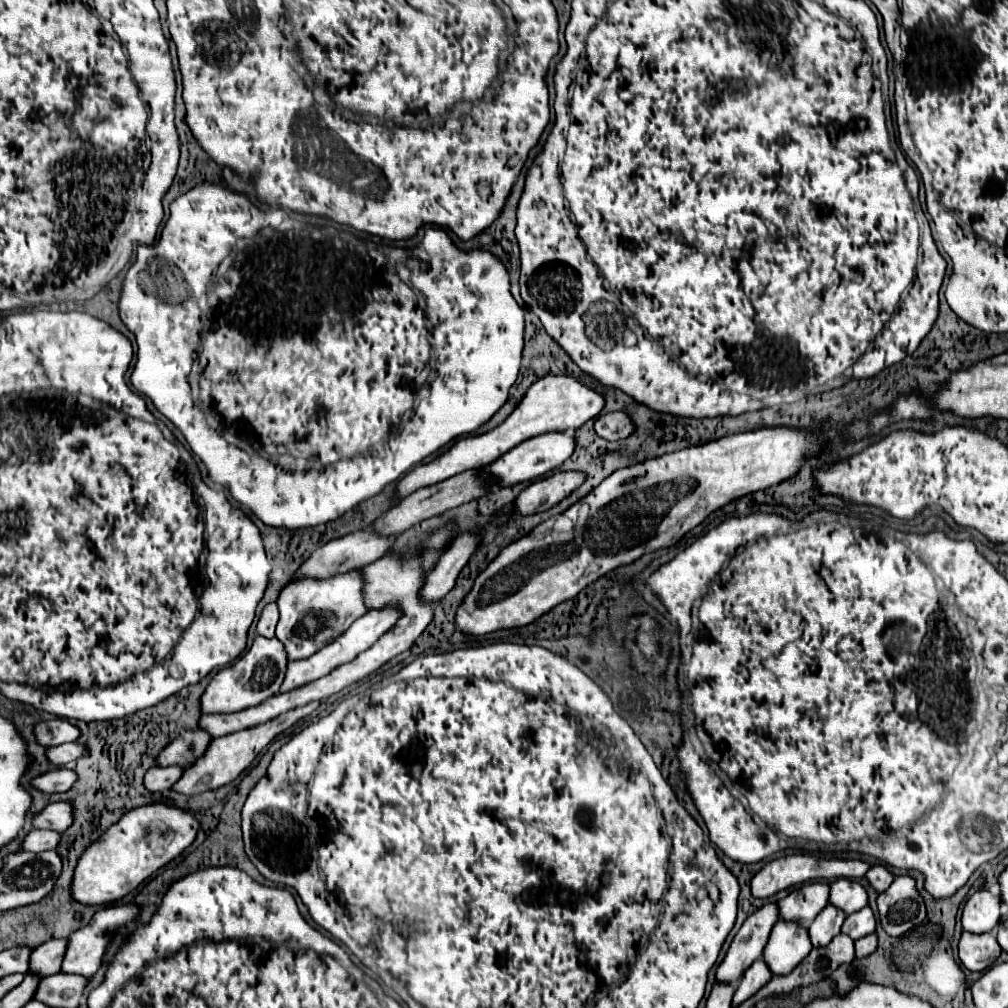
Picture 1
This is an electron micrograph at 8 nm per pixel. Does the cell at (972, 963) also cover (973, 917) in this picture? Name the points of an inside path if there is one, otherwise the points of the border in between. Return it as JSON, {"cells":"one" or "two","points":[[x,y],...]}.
{"cells":"two","points":[[964,931],[968,931],[968,933],[975,933],[976,935],[994,932]]}

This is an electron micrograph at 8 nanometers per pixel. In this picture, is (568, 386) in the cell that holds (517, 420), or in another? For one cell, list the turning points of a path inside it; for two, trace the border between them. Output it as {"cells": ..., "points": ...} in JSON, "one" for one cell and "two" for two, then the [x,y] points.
{"cells":"one","points":[[544,405]]}

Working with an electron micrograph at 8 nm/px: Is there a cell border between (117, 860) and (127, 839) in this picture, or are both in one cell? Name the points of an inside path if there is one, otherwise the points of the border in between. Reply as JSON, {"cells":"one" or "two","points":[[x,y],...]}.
{"cells":"one","points":[[120,850]]}

